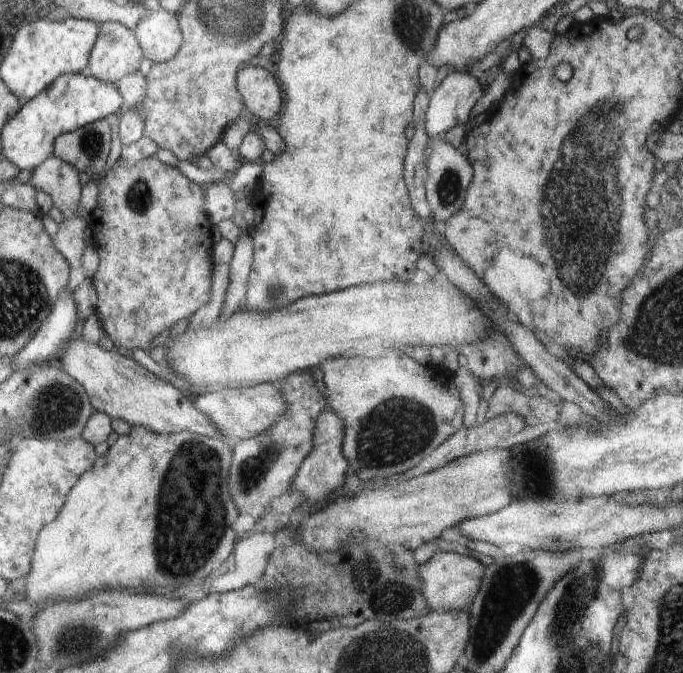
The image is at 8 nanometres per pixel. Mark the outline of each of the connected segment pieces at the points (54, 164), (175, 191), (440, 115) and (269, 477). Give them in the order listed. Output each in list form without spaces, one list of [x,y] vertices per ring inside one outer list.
[[[50,157],[33,170],[30,184],[35,191],[42,191],[53,200],[56,207],[66,219],[78,217],[81,188],[78,172],[66,161]]]
[[[147,157],[132,164],[116,162],[114,167],[107,175],[98,180],[99,193],[98,208],[91,214],[90,226],[92,243],[95,245],[99,254],[99,267],[93,276],[93,283],[97,292],[97,316],[102,322],[103,330],[112,340],[115,349],[126,351],[134,348],[147,350],[154,347],[157,343],[168,336],[170,329],[183,318],[191,316],[202,306],[209,303],[211,299],[211,278],[213,272],[213,225],[204,210],[204,187],[190,182],[176,167],[160,162],[154,157]]]
[[[458,72],[445,74],[442,82],[429,95],[429,108],[425,129],[430,137],[442,138],[451,128],[458,125],[470,126],[470,111],[478,99],[484,94],[481,75],[475,72]]]
[[[298,371],[286,378],[286,385],[280,383],[283,397],[289,410],[266,432],[257,437],[233,444],[233,455],[229,470],[229,489],[239,513],[250,514],[252,518],[264,518],[264,509],[271,500],[284,494],[299,469],[304,457],[312,448],[314,427],[318,415],[326,408],[326,397],[318,391],[315,380],[308,371]]]

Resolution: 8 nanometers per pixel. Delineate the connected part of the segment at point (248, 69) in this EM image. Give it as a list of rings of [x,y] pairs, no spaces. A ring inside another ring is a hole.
[[[245,64],[235,79],[247,114],[262,120],[270,120],[278,114],[282,106],[280,87],[264,66]]]

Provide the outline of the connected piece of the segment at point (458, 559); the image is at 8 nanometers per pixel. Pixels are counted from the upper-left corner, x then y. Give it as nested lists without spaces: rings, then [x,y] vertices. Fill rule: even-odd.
[[[440,550],[423,565],[419,565],[419,577],[421,578],[421,591],[423,597],[427,600],[430,609],[434,609],[437,612],[444,611],[466,611],[469,614],[469,608],[478,594],[483,576],[485,566],[480,563],[477,559],[466,555],[457,553],[447,553],[446,551]]]

